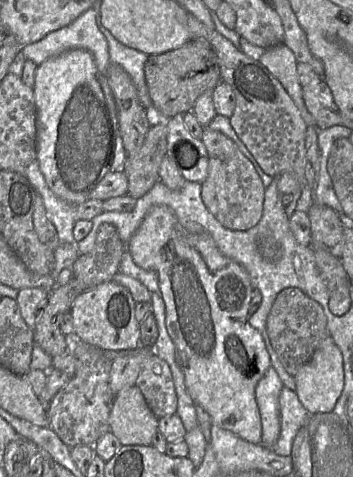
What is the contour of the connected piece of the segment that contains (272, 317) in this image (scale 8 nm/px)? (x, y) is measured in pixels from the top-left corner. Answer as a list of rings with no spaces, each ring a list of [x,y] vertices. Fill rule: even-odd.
[[[294,287],[277,294],[267,317],[266,331],[280,363],[292,377],[311,359],[321,342],[330,336],[322,306]]]

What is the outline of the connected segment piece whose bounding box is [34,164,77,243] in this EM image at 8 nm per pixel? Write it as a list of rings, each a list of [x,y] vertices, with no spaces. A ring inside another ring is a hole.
[[[39,164],[37,165],[37,173],[39,181],[34,189],[43,199],[47,216],[57,231],[59,242],[76,242],[73,237],[73,228],[76,223],[75,210],[77,206],[62,200],[52,192],[45,181]]]

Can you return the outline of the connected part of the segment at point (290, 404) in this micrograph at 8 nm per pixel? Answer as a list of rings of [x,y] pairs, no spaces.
[[[283,387],[279,396],[280,434],[271,449],[279,456],[291,456],[292,444],[300,428],[307,424],[310,414],[302,406],[295,391]]]

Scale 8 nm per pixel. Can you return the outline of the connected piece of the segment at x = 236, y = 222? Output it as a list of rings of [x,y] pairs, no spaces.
[[[204,127],[201,138],[208,152],[208,175],[201,184],[201,198],[207,210],[225,228],[246,231],[260,221],[265,187],[253,164],[238,146],[224,134]]]

